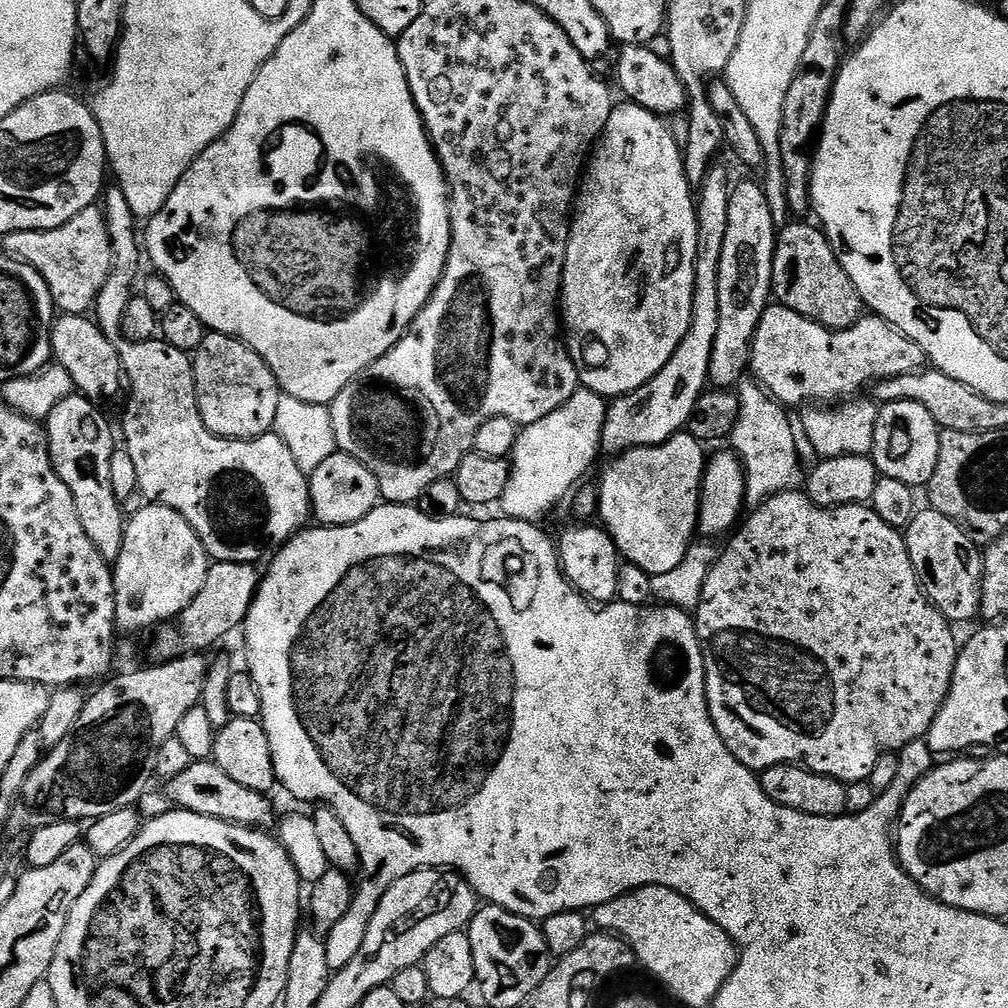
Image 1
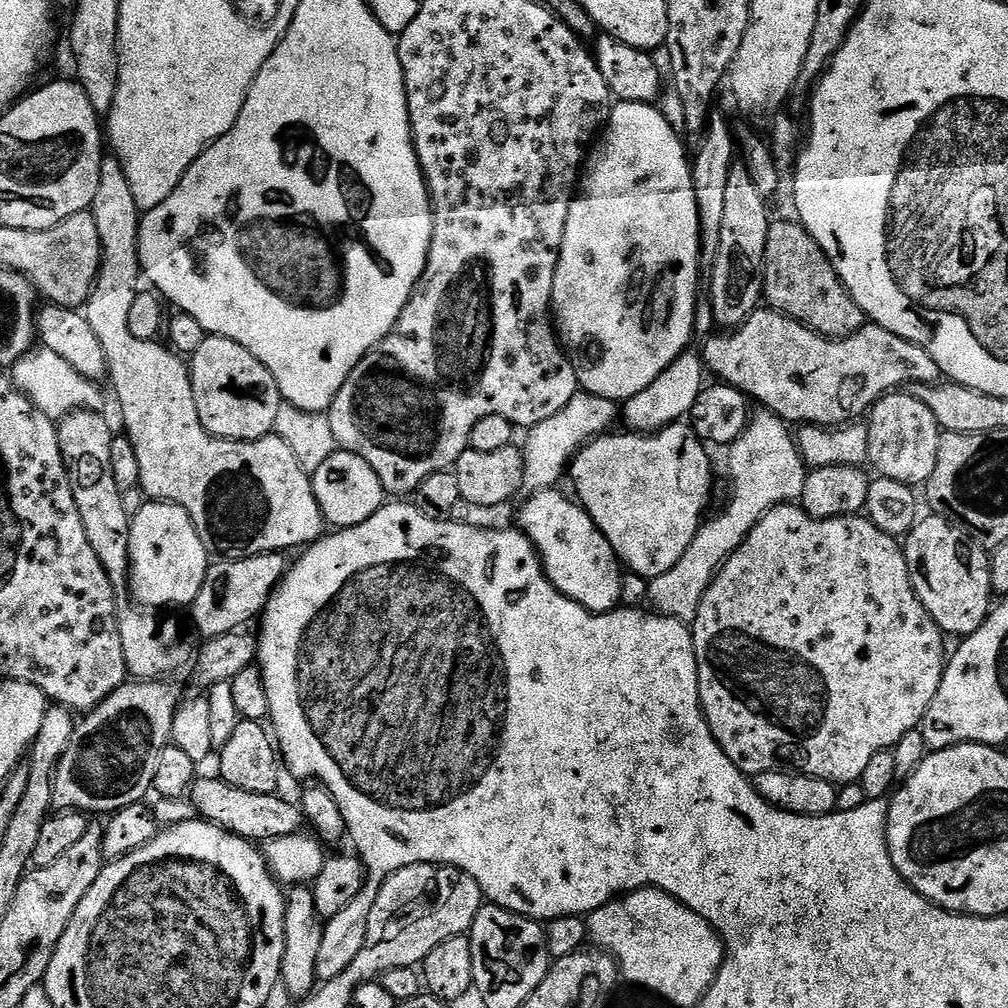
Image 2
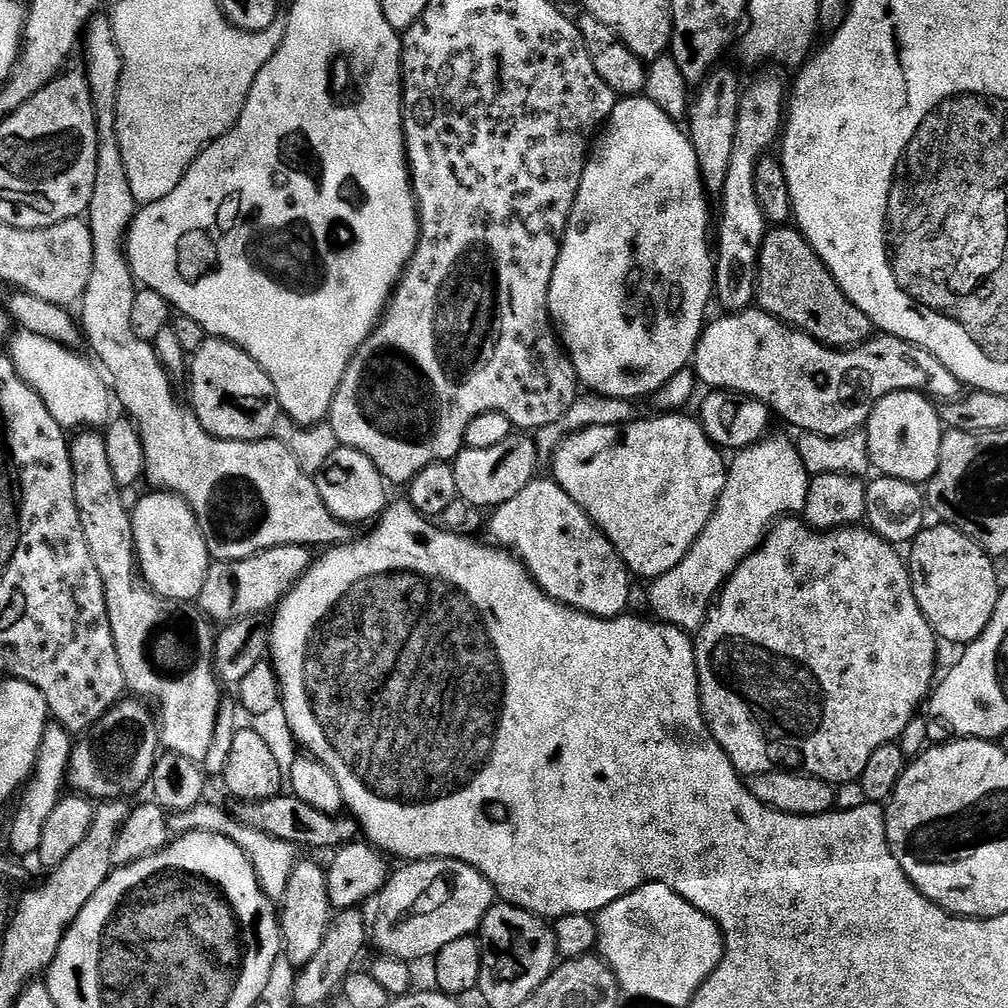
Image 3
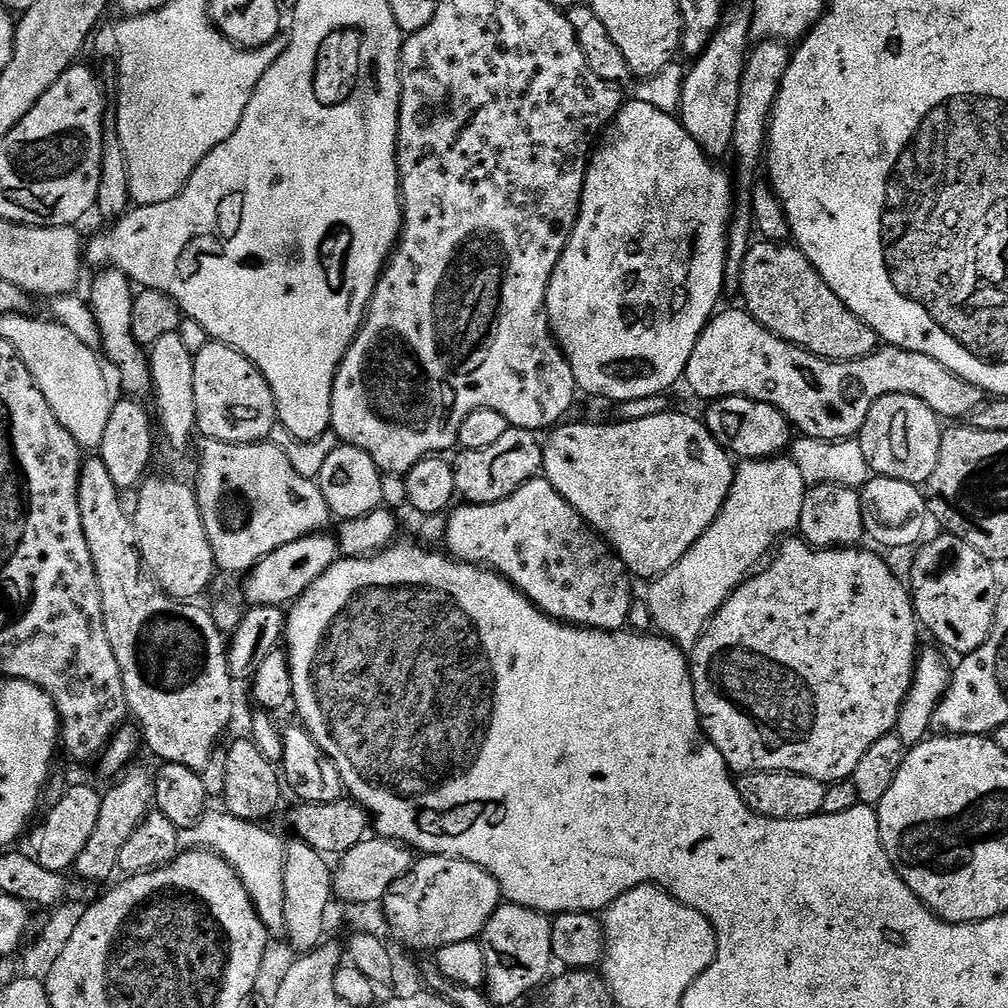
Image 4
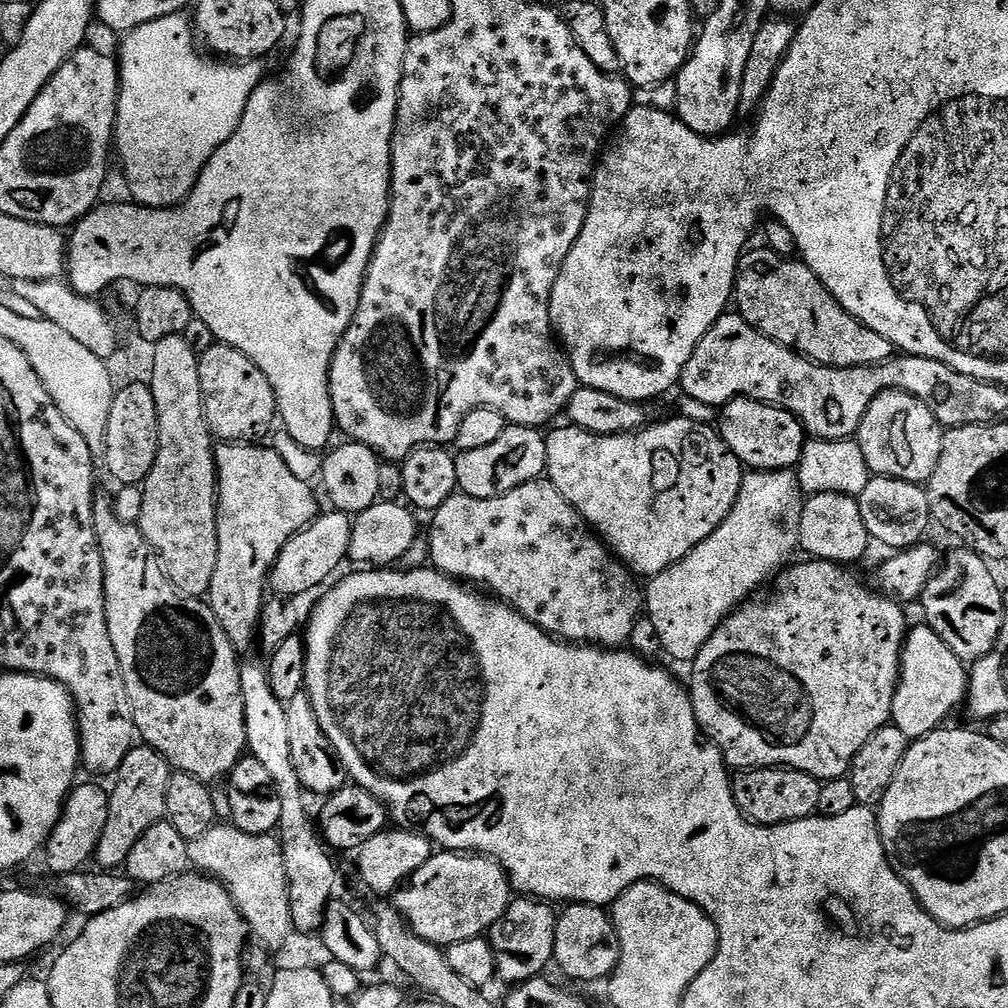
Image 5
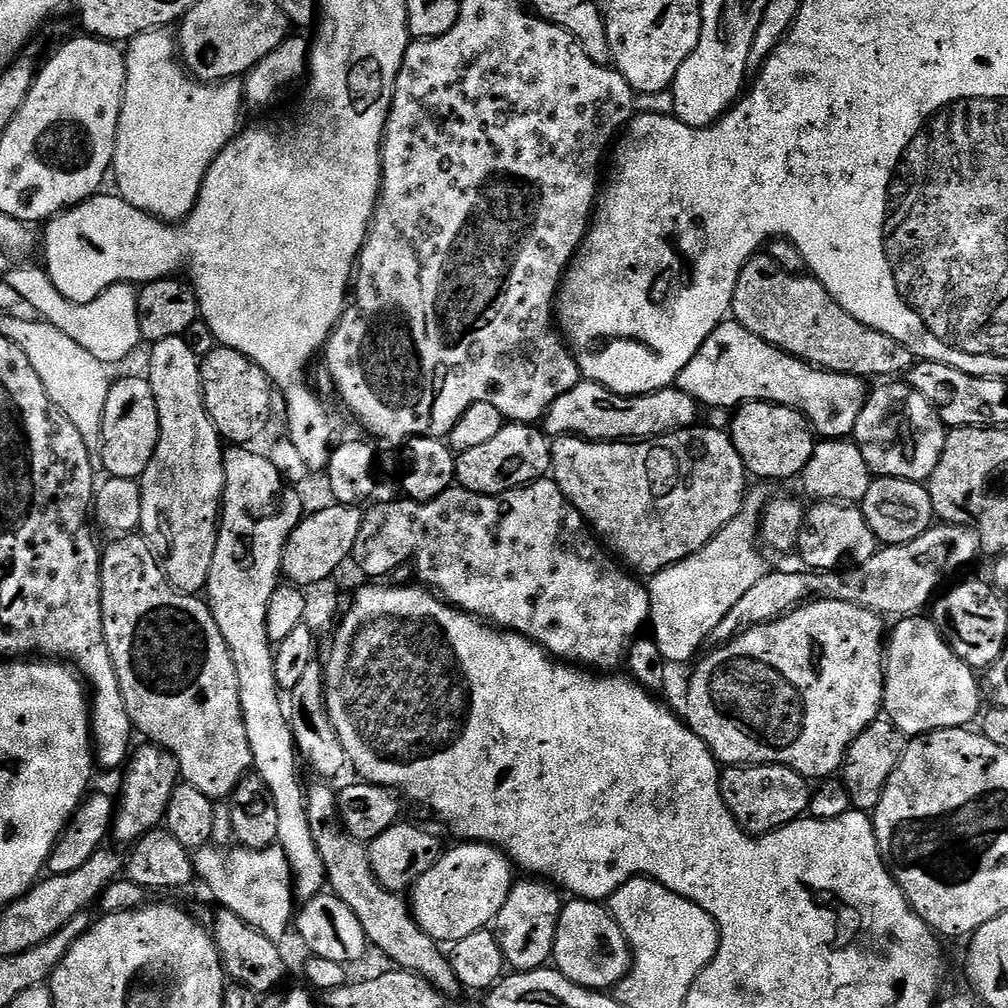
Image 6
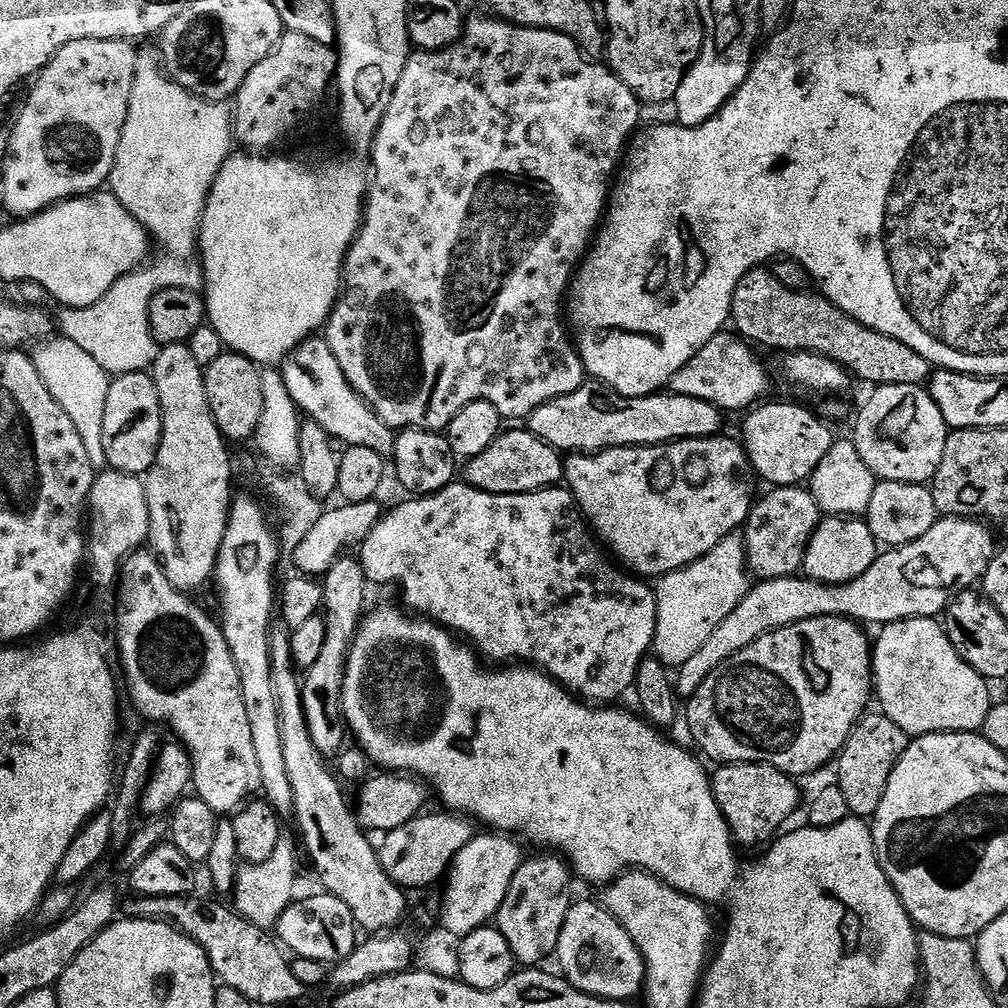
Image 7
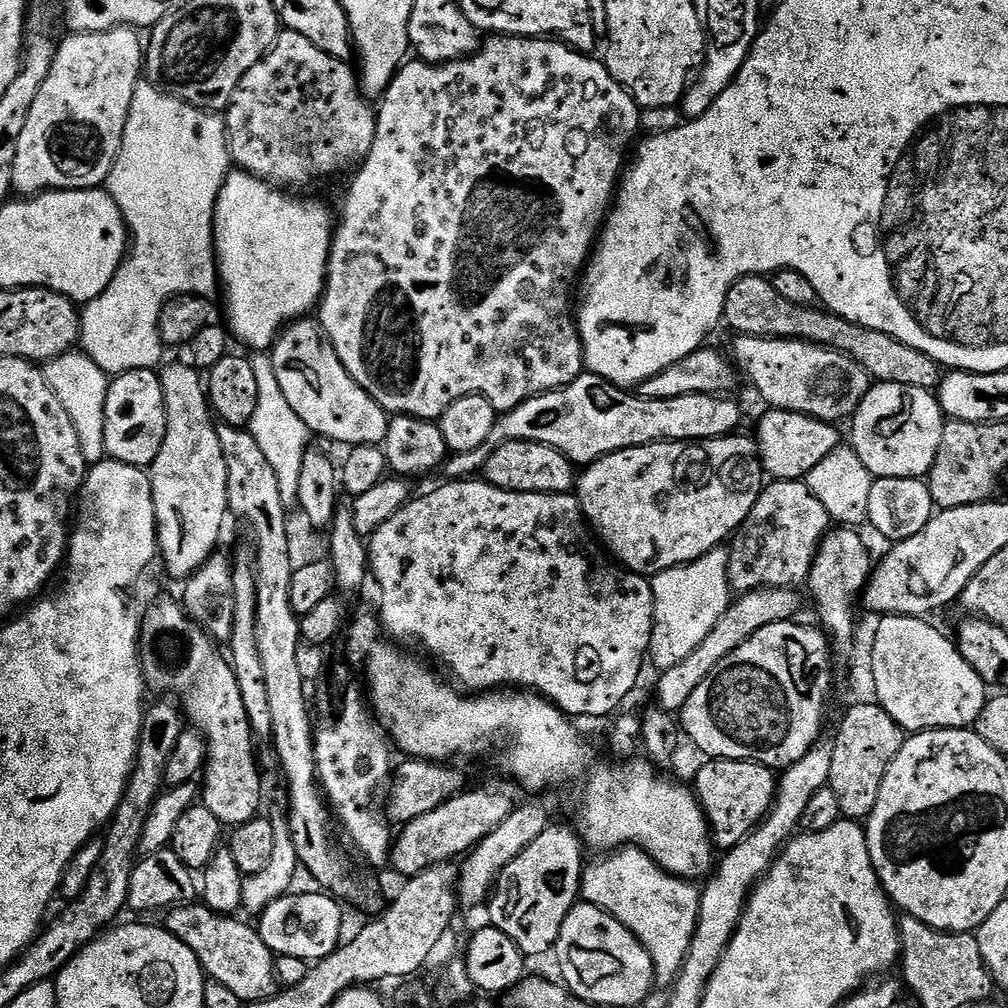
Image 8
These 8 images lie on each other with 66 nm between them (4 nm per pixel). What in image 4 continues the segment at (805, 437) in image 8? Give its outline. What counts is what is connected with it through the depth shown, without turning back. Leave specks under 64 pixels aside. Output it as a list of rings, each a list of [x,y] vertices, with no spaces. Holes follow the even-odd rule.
[[[727,396],[721,400],[711,401],[707,408],[708,413],[703,413],[702,419],[707,424],[710,434],[729,454],[739,458],[741,461],[764,460],[767,456],[783,453],[786,446],[791,445],[794,439],[792,425],[785,421],[784,416],[777,408],[770,406],[766,402],[758,402],[748,396]]]

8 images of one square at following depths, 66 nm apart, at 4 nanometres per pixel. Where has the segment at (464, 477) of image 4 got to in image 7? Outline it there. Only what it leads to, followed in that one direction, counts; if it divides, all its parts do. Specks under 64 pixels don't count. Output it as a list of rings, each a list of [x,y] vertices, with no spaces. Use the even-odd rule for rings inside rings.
[[[501,431],[482,454],[467,461],[462,468],[463,479],[472,488],[498,494],[526,494],[543,488],[555,488],[564,480],[565,457],[533,432]]]

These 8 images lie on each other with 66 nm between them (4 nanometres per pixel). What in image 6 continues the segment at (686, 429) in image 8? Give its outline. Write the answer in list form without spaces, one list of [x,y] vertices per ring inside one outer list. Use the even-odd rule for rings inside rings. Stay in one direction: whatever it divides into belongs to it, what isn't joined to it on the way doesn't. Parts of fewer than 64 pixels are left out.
[[[584,380],[562,398],[558,398],[542,421],[549,437],[583,436],[585,440],[628,442],[664,436],[677,428],[691,428],[697,423],[698,401],[687,396],[679,387],[663,388],[645,396],[623,396],[606,390],[593,380]]]

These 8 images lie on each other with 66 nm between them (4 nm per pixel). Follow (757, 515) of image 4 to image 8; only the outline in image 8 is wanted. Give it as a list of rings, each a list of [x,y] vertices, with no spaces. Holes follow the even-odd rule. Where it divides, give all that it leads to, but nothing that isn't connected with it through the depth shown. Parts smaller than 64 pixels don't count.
[[[721,546],[702,554],[689,564],[671,568],[651,577],[654,594],[654,626],[648,647],[648,656],[660,670],[678,666],[682,658],[690,658],[706,636],[718,626],[718,618],[726,614],[734,599],[728,577],[728,548]]]

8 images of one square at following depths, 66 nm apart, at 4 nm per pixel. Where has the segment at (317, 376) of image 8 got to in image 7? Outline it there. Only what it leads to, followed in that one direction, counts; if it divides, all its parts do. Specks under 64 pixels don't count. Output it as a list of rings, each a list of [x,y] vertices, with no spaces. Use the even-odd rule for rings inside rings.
[[[309,338],[303,340],[296,349],[279,365],[278,371],[286,382],[290,398],[311,423],[322,426],[333,441],[341,440],[348,448],[374,450],[374,454],[391,457],[396,445],[396,432],[359,396],[346,382],[334,350],[330,350],[327,339]]]

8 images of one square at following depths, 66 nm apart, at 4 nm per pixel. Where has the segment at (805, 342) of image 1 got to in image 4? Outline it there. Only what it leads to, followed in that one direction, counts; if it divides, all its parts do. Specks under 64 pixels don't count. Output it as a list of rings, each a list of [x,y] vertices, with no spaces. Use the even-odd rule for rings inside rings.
[[[732,308],[729,312],[720,310],[713,315],[698,338],[684,371],[683,379],[686,384],[688,380],[693,394],[701,396],[704,402],[721,400],[727,396],[748,396],[752,400],[766,402],[777,408],[799,435],[819,440],[853,439],[866,422],[870,406],[894,394],[906,394],[926,402],[926,406],[930,406],[930,410],[934,410],[937,416],[945,421],[952,420],[948,422],[963,421],[960,420],[963,416],[964,419],[971,417],[972,411],[985,403],[986,393],[983,390],[958,378],[953,372],[946,370],[942,362],[934,362],[934,358],[930,358],[924,352],[881,346],[866,358],[823,360],[821,356],[775,336],[746,310],[737,308]]]

